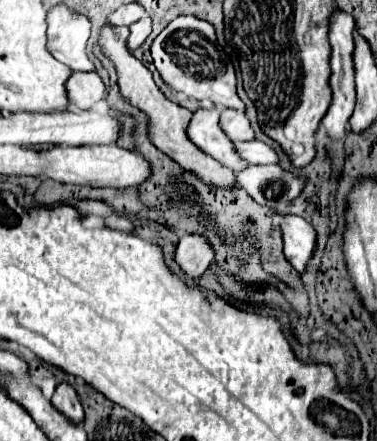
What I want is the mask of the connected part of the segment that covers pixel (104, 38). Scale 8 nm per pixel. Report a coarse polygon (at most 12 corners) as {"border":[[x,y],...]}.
{"border":[[105,25],[101,45],[123,97],[151,119],[149,137],[211,189],[237,189],[233,169],[187,137],[193,111],[169,101]]}

